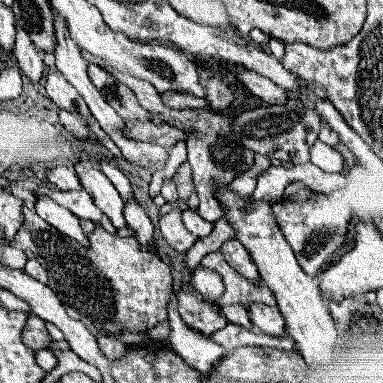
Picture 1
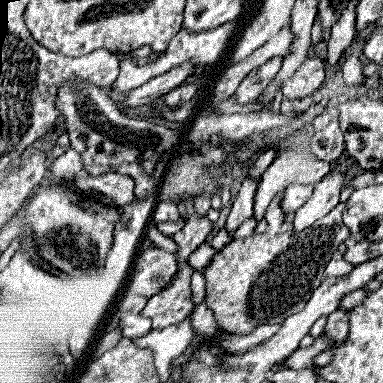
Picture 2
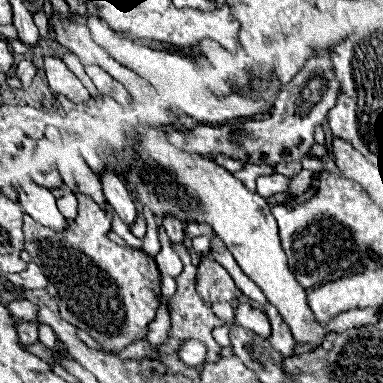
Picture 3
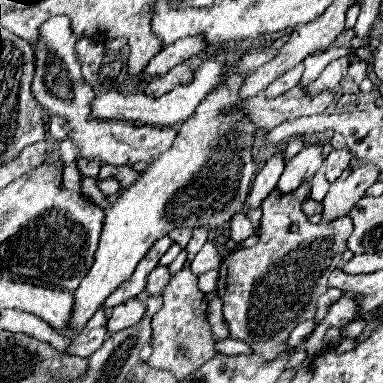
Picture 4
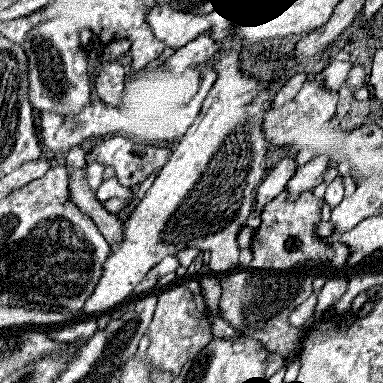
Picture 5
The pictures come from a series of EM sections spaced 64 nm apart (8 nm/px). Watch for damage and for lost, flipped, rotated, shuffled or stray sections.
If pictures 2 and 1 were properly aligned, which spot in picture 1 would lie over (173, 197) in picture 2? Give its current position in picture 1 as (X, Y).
(200, 202)

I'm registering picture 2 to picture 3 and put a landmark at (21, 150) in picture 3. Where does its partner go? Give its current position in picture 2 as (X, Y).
(354, 144)

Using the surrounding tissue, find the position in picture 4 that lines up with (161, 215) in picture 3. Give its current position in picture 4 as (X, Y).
(215, 213)

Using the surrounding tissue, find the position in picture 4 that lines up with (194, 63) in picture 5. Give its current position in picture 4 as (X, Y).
(193, 55)

